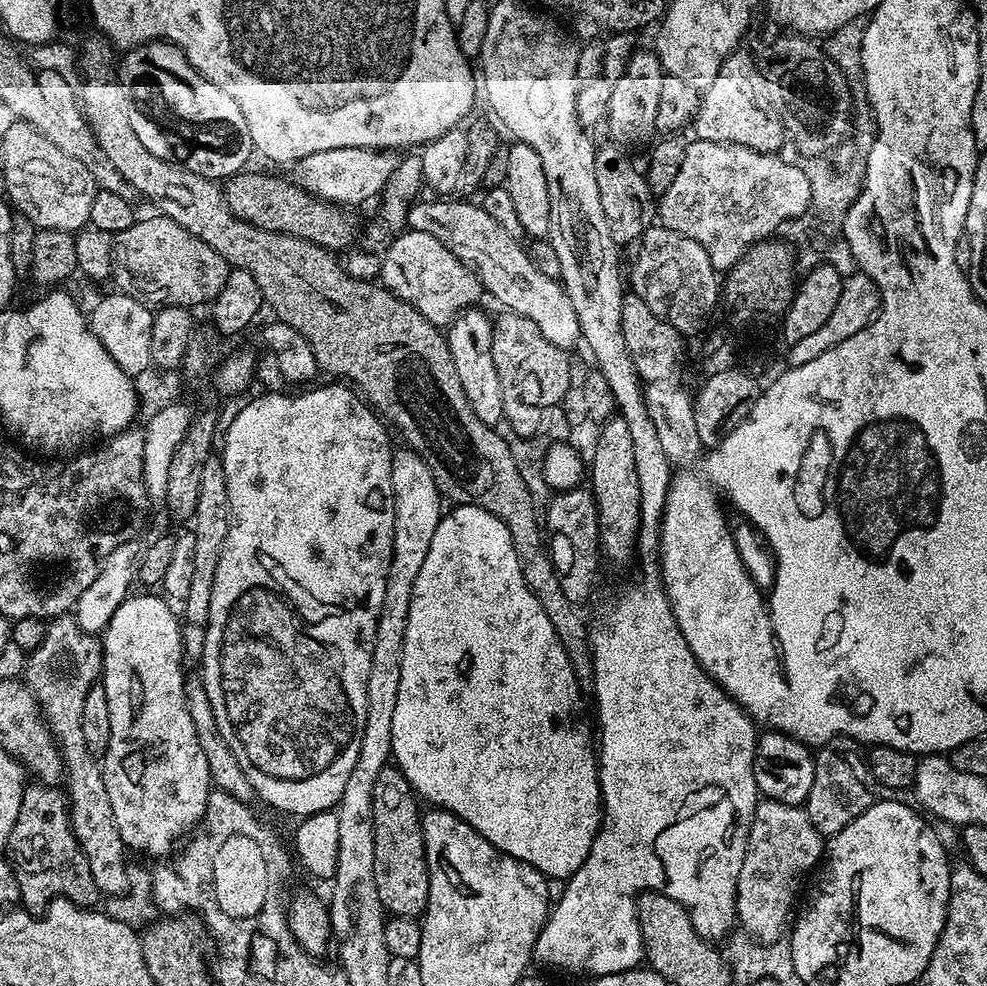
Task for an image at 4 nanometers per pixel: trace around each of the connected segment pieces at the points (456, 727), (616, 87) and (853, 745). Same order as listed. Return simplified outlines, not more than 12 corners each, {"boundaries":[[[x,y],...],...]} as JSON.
{"boundaries":[[[441,515],[392,760],[564,882],[594,728],[508,527]],[[633,51],[611,83],[605,123],[623,148],[653,141],[665,72]],[[819,745],[806,807],[831,838],[874,803],[861,745]]]}

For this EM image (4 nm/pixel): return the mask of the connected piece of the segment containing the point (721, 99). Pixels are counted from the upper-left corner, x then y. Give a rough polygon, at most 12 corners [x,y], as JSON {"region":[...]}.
{"region":[[751,51],[731,52],[700,92],[695,139],[781,151],[784,128],[748,97]]}

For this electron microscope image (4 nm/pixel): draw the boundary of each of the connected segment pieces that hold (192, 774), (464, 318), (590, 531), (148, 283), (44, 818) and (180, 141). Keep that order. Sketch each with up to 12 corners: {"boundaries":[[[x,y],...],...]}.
{"boundaries":[[[129,595],[102,633],[106,794],[164,858],[214,785],[181,621]],[[465,308],[446,328],[454,370],[484,424],[504,419],[492,320]],[[551,497],[546,528],[566,598],[583,602],[602,565],[596,499]],[[169,216],[113,235],[115,287],[211,305],[230,265]],[[59,787],[22,794],[6,859],[20,904],[92,906],[90,874]],[[177,44],[118,64],[134,135],[217,182],[254,156],[238,102]]]}

